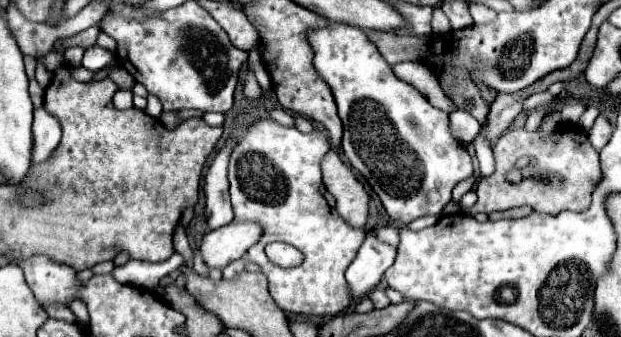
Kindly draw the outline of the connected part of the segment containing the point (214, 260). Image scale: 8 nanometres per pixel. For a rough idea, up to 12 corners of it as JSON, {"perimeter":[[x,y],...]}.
{"perimeter":[[227,224],[199,244],[209,270],[245,256],[261,236],[259,224]]}

